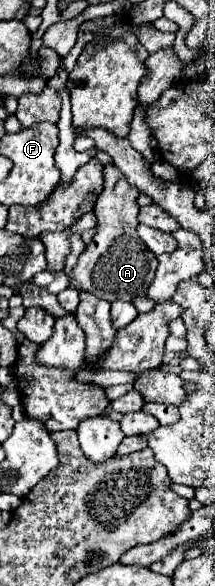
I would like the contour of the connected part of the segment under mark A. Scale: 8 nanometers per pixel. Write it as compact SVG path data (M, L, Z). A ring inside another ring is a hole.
M104 166L104 190L94 204L96 214L96 234L88 248L80 254L78 264L72 272L74 286L84 288L86 292L94 292L98 298L114 302L128 300L132 302L136 296L144 294L154 280L154 272L158 266L156 256L140 242L136 234L138 226L138 206L136 206L138 190L128 184L124 174L116 166ZM102 258L102 260L100 260ZM94 266L96 266L96 288L94 288Z

